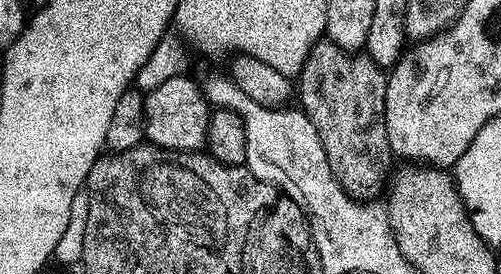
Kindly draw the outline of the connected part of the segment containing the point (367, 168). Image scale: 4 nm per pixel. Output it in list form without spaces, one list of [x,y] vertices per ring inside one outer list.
[[[330,40],[317,42],[311,48],[299,75],[301,81],[300,109],[315,124],[319,140],[327,152],[334,176],[339,180],[349,197],[358,200],[373,200],[389,178],[389,165],[395,162],[395,155],[387,140],[385,105],[387,104],[387,74],[376,66],[364,52],[350,52]]]

